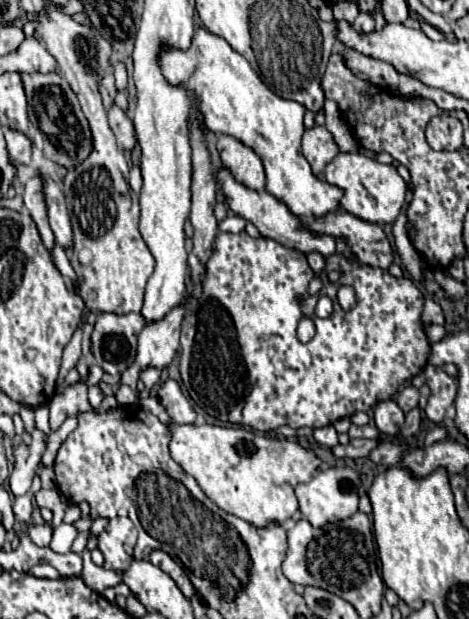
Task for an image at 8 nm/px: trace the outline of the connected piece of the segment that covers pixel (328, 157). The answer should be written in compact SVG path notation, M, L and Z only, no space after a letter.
M314 125L304 131L302 137L302 155L312 165L314 175L322 177L324 167L340 153L332 133L324 125Z

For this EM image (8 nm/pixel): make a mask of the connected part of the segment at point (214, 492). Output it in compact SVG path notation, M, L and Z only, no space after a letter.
M168 423L166 425L172 439L170 439L170 455L172 459L196 479L200 489L226 513L232 513L256 527L264 527L270 521L284 523L288 517L298 511L298 501L294 495L294 483L310 481L312 475L320 467L320 459L314 455L314 451L304 449L302 445L278 439L278 437L266 437L264 433L258 433L254 429L246 429L242 425L238 427L218 427L218 425L180 425L180 423Z

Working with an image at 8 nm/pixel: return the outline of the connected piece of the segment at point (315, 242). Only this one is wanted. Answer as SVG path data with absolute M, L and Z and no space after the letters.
M222 169L216 177L218 177L218 181L222 183L222 191L224 191L224 195L226 195L228 207L230 207L236 215L244 217L246 221L252 221L252 223L258 227L260 235L270 237L270 239L282 243L284 247L290 247L290 249L296 249L296 251L302 251L302 253L318 251L318 253L322 253L324 257L330 257L330 255L336 253L336 239L334 239L332 235L314 233L314 231L310 231L308 227L304 227L304 221L302 221L298 215L294 215L294 213L286 207L286 203L282 203L282 201L276 199L274 195L268 195L266 191L258 193L258 191L254 191L254 189L244 187L244 185L238 183L238 181L230 175L230 171L226 171L226 169Z

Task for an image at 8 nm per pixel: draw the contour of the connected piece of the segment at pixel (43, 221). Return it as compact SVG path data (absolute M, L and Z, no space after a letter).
M40 173L32 175L26 181L26 185L24 185L24 205L30 211L32 219L36 221L46 249L52 251L56 239L54 239L54 233L48 225L48 211L46 211L46 201L42 199L42 177L40 177Z

